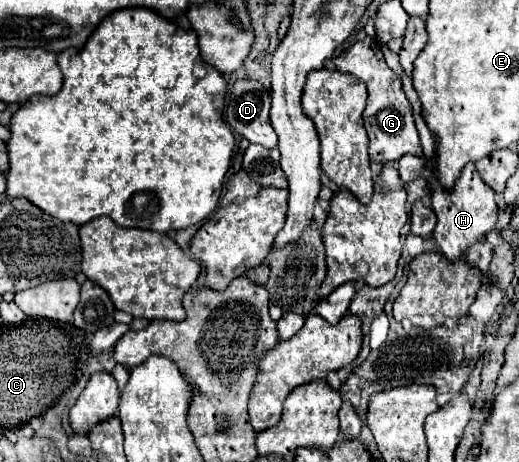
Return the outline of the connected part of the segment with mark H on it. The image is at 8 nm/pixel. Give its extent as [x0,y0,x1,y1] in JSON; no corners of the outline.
[430,164,500,262]

